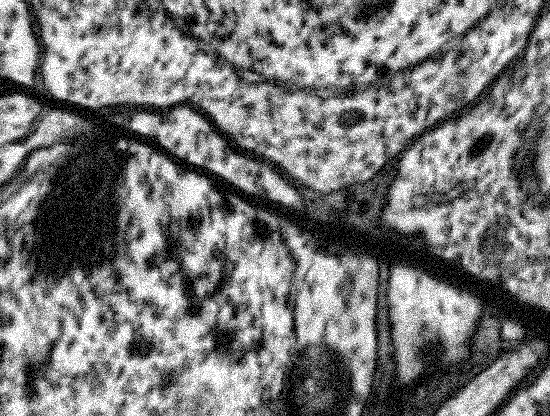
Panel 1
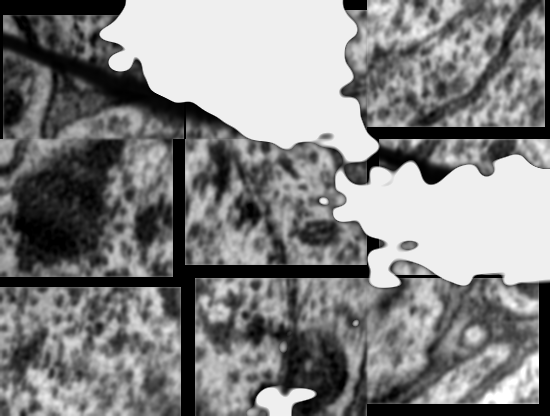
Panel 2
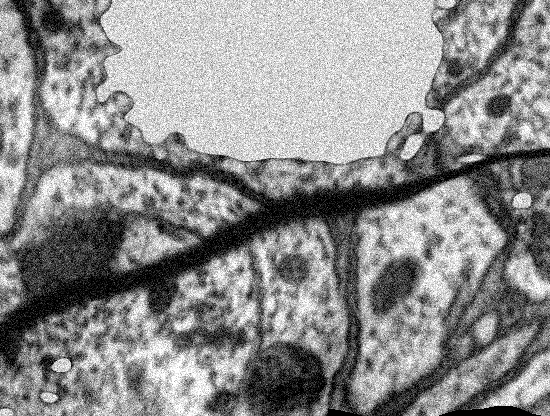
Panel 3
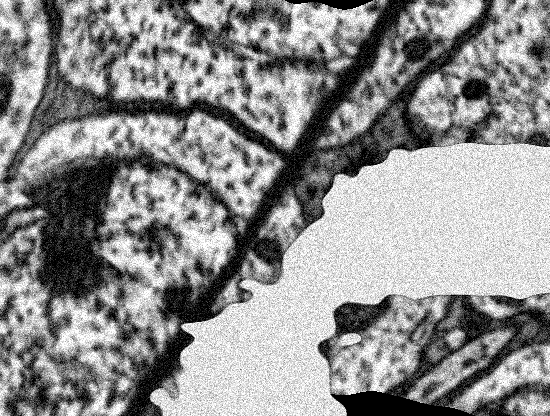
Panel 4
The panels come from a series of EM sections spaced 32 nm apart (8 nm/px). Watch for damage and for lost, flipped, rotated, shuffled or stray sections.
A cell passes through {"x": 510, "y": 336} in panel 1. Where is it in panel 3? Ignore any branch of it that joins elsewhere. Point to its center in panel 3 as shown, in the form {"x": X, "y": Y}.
{"x": 484, "y": 330}

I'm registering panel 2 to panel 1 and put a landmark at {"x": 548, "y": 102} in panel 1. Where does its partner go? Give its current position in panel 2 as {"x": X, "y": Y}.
{"x": 540, "y": 98}

